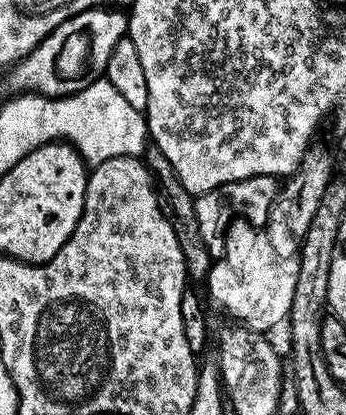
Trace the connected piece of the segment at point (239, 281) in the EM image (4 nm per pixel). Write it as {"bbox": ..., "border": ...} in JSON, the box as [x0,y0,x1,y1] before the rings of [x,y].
{"bbox":[205,226,298,333],"border":[[[237,226],[225,237],[225,255],[214,259],[205,279],[210,300],[233,318],[253,331],[266,333],[284,323],[289,316],[297,283],[298,266],[283,268],[286,257],[277,255],[271,242],[265,238],[257,244],[258,229]]]}

